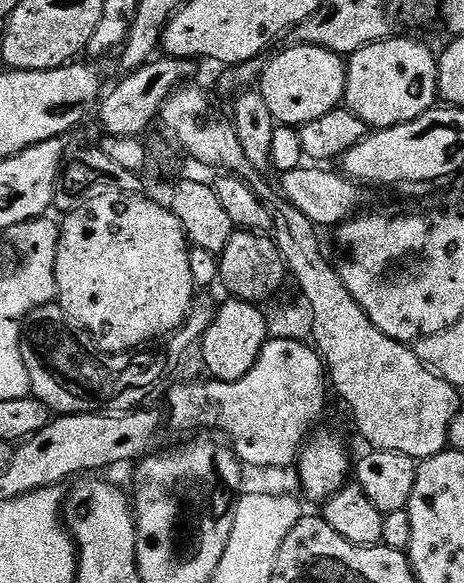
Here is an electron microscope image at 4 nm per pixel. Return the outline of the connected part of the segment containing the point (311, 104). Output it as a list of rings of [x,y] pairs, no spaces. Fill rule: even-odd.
[[[290,46],[266,60],[257,90],[265,105],[269,105],[276,124],[298,129],[309,121],[317,121],[317,117],[325,117],[325,113],[344,102],[347,65],[344,56],[326,51],[324,47]]]

